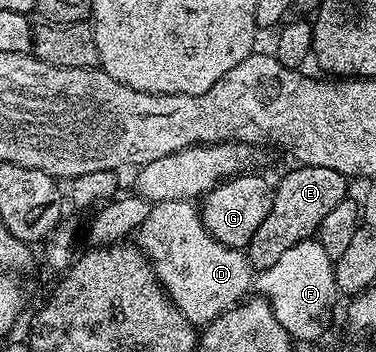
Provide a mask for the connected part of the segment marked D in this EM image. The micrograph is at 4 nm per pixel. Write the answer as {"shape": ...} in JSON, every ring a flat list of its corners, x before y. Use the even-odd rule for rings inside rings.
{"shape":[[177,199,153,204,148,217,144,217,144,221,138,226,136,246,150,260,154,276,170,296,171,301,180,309,180,313,188,317,190,323,195,325,211,323,216,317,238,306,251,294,256,272,250,266,250,259,246,256,245,250,229,247,214,237,205,227,199,208,193,202]]}

